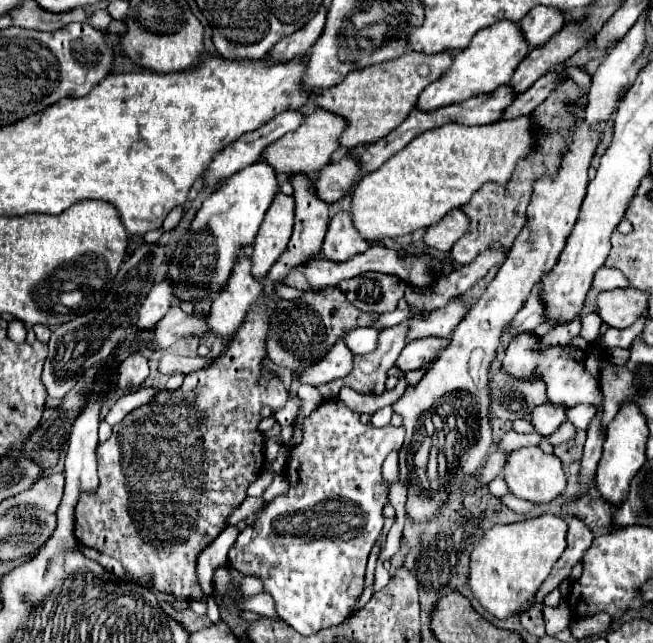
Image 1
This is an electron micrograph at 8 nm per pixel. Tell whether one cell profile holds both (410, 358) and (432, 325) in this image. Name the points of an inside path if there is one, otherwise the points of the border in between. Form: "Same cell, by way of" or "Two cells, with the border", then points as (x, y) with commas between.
Two cells, with the border (409, 339), (415, 340), (423, 337), (433, 336), (444, 338), (444, 340), (447, 341)

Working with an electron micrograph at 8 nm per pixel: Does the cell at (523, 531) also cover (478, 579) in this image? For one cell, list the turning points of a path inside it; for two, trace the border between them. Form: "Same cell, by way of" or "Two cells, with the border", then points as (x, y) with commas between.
Same cell, by way of (485, 571)

